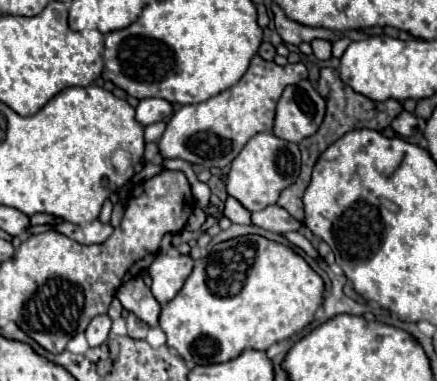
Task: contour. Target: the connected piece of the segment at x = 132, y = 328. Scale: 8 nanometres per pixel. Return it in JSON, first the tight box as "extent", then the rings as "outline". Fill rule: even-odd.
{"extent":[127,313,149,339],"outline":[[[129,313],[129,317],[127,317],[127,335],[131,339],[145,339],[147,331],[149,331],[149,325],[143,323],[137,315]]]}

